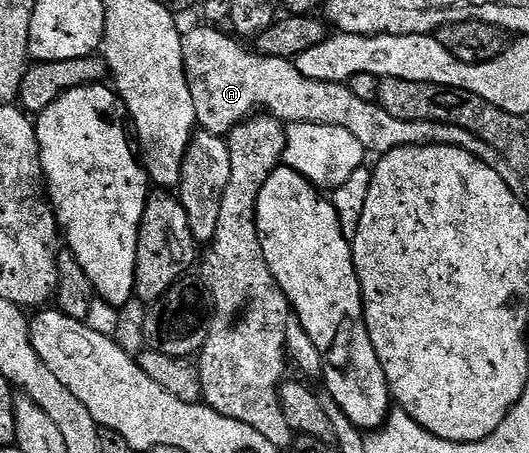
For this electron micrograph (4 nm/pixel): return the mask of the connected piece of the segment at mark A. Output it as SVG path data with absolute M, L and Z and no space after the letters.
M216 25L203 26L192 27L183 32L182 53L184 72L190 85L190 93L194 97L196 122L205 131L224 137L253 115L267 113L288 125L317 123L341 127L354 133L354 137L362 141L365 152L368 153L426 145L450 145L466 149L466 153L470 153L475 159L483 159L485 163L495 165L496 172L503 179L513 178L512 170L507 163L501 161L499 152L488 147L482 137L470 133L470 129L434 121L402 121L398 117L390 117L390 113L386 113L386 109L382 109L379 103L358 98L347 83L314 81L310 77L302 77L293 60L259 53L248 55L247 49L240 44L243 42L227 30L224 32L224 29Z

